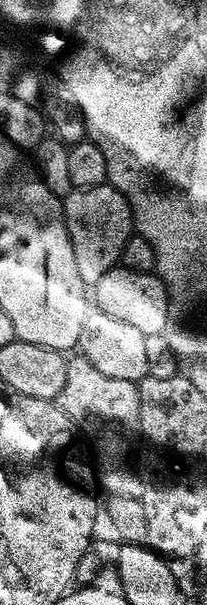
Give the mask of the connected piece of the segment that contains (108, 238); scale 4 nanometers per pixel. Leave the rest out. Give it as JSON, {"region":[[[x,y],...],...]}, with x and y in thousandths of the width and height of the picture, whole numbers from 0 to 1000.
{"region":[[[522,302],[464,306],[454,312],[353,312],[319,317],[309,326],[314,380],[362,425],[362,448],[396,471],[444,474],[589,430],[604,402],[633,385],[633,354],[604,327]]]}

